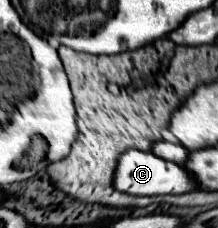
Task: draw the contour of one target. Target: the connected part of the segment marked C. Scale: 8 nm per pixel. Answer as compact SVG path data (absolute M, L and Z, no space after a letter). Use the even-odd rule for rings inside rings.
M128 150L120 156L120 162L116 166L114 182L116 190L132 194L132 196L160 196L160 194L184 194L190 190L196 190L194 178L178 164L166 162L162 158L156 158L154 154L140 152L140 150Z

